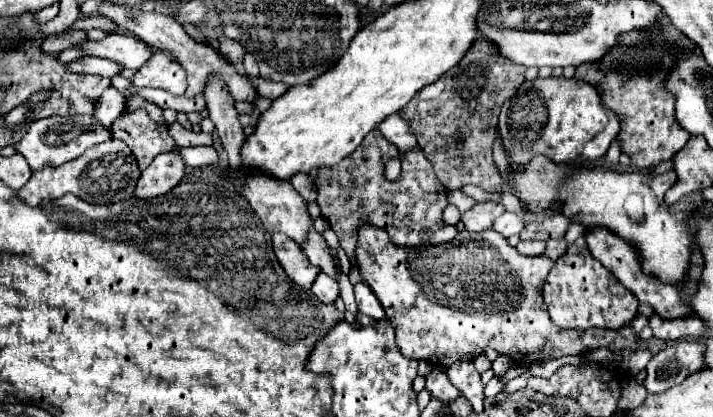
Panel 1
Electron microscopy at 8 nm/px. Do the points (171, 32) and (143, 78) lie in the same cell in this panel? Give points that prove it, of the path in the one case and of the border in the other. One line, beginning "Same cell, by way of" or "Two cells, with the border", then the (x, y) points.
Two cells, with the border (153, 50), (163, 51), (167, 54), (170, 54), (185, 69), (186, 83), (188, 83), (188, 88), (185, 92), (185, 95)

